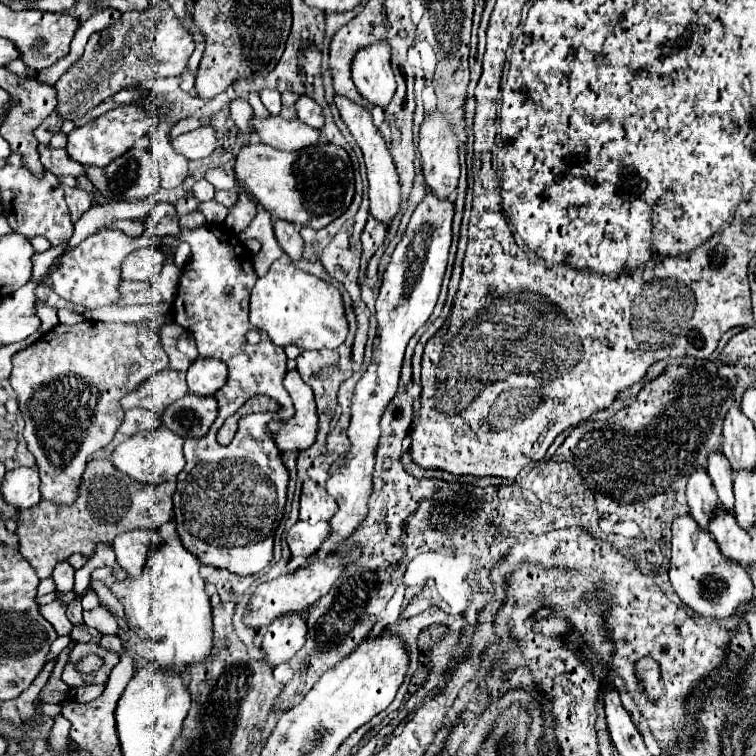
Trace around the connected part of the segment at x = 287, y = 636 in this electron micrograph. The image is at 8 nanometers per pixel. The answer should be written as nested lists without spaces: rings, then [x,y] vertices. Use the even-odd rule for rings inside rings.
[[[301,614],[297,616],[281,616],[275,620],[263,634],[261,648],[265,652],[263,662],[271,668],[277,668],[289,662],[299,648],[303,648],[305,640],[305,624]]]

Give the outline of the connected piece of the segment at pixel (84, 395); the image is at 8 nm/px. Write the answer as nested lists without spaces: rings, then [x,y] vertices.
[[[91,320],[75,326],[59,324],[13,356],[9,382],[17,392],[25,420],[23,438],[27,450],[35,456],[45,500],[59,504],[75,500],[87,458],[105,448],[123,422],[119,400],[135,390],[141,380],[165,370],[167,362],[155,330]]]

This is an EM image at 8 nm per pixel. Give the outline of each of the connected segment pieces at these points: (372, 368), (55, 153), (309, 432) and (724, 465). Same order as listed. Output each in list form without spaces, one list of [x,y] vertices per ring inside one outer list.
[[[431,192],[425,194],[423,202],[415,208],[407,230],[401,242],[395,246],[391,254],[391,262],[387,264],[381,288],[375,304],[377,316],[377,340],[373,344],[373,358],[365,374],[355,386],[353,404],[351,404],[351,422],[349,422],[349,442],[351,450],[345,454],[341,464],[333,470],[331,478],[327,480],[327,492],[337,500],[339,510],[329,520],[331,536],[349,538],[361,522],[367,518],[367,502],[373,490],[373,466],[375,466],[375,452],[379,446],[379,420],[387,408],[387,404],[397,394],[401,362],[405,354],[405,346],[411,336],[429,320],[439,288],[443,282],[447,254],[451,246],[451,220],[453,220],[453,202],[451,200],[435,200]]]
[[[37,144],[37,152],[43,168],[51,170],[55,176],[61,176],[61,174],[79,176],[81,172],[85,172],[85,168],[81,164],[75,164],[75,160],[71,160],[65,150],[55,150],[49,144]]]
[[[297,370],[287,372],[283,386],[293,400],[295,416],[283,422],[275,422],[275,420],[269,422],[267,432],[281,452],[285,450],[301,452],[315,442],[315,432],[317,432],[315,398],[311,388],[301,380]]]
[[[721,450],[709,452],[707,456],[707,472],[713,478],[717,496],[719,496],[719,504],[727,510],[733,510],[733,492],[731,492],[731,484],[733,484],[733,470],[729,460],[723,456]]]

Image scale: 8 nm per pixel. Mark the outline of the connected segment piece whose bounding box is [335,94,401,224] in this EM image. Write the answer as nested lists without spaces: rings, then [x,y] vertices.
[[[335,94],[335,106],[339,108],[339,114],[341,114],[341,120],[345,122],[345,126],[349,128],[351,136],[355,138],[355,142],[359,144],[361,152],[363,152],[363,158],[365,158],[365,168],[367,168],[367,180],[369,180],[369,200],[371,200],[371,214],[389,224],[397,210],[399,210],[399,194],[401,194],[401,188],[399,188],[399,176],[395,176],[395,164],[391,160],[391,154],[385,146],[385,140],[379,132],[379,128],[373,124],[373,118],[371,118],[371,112],[361,106],[361,104],[355,104],[351,102],[349,98],[341,96],[341,94]]]

